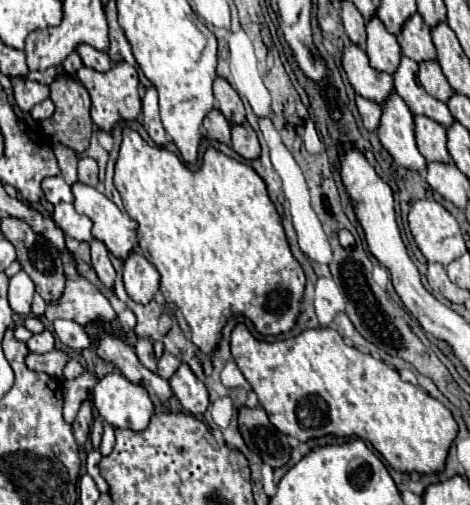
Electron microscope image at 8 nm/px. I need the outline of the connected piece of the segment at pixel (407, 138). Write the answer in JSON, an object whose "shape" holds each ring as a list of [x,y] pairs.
{"shape":[[[394,91],[382,105],[382,117],[376,133],[398,165],[414,171],[426,169],[428,161],[420,155],[414,141],[414,115]]]}

